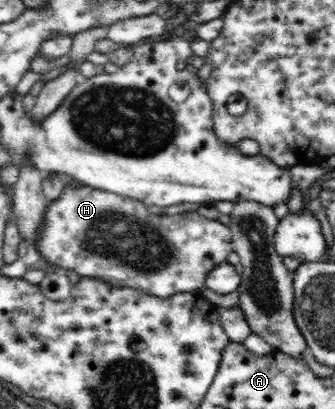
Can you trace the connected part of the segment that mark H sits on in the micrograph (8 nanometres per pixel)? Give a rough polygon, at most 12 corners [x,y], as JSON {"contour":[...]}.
{"contour":[[67,184],[32,244],[46,270],[159,298],[233,250],[197,213]]}

